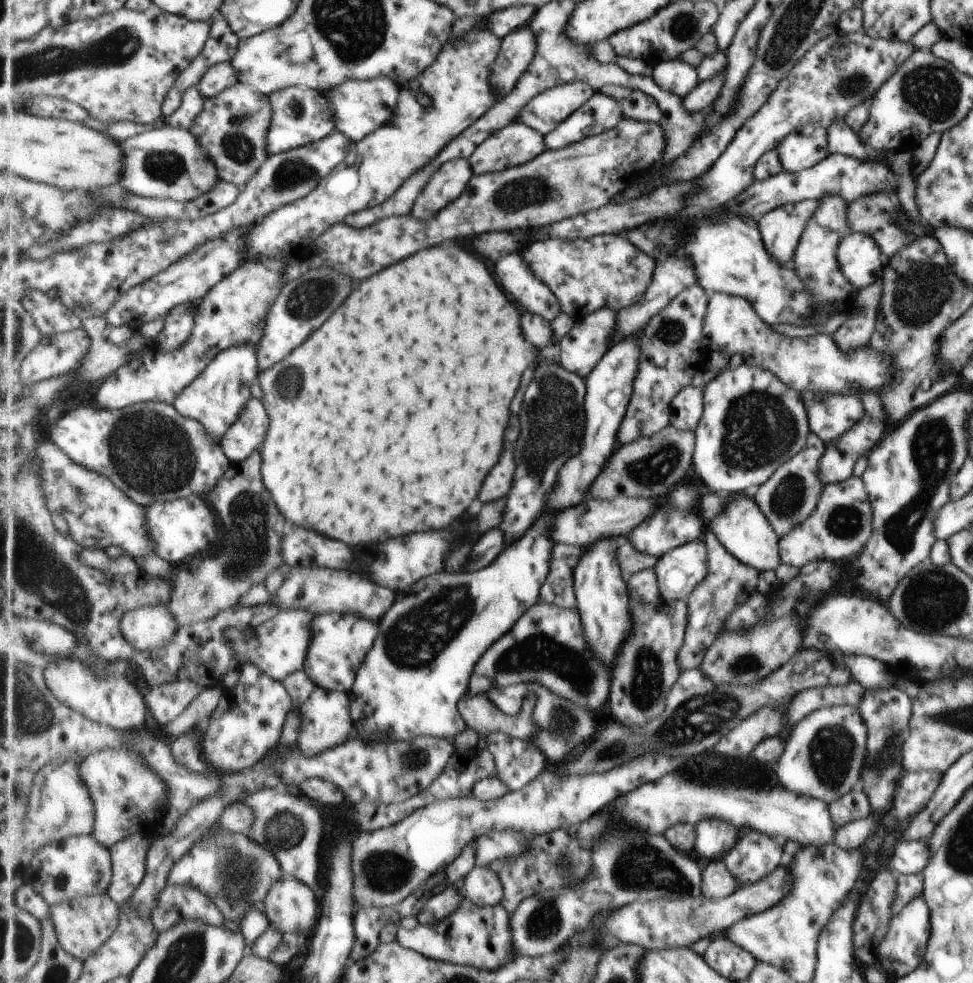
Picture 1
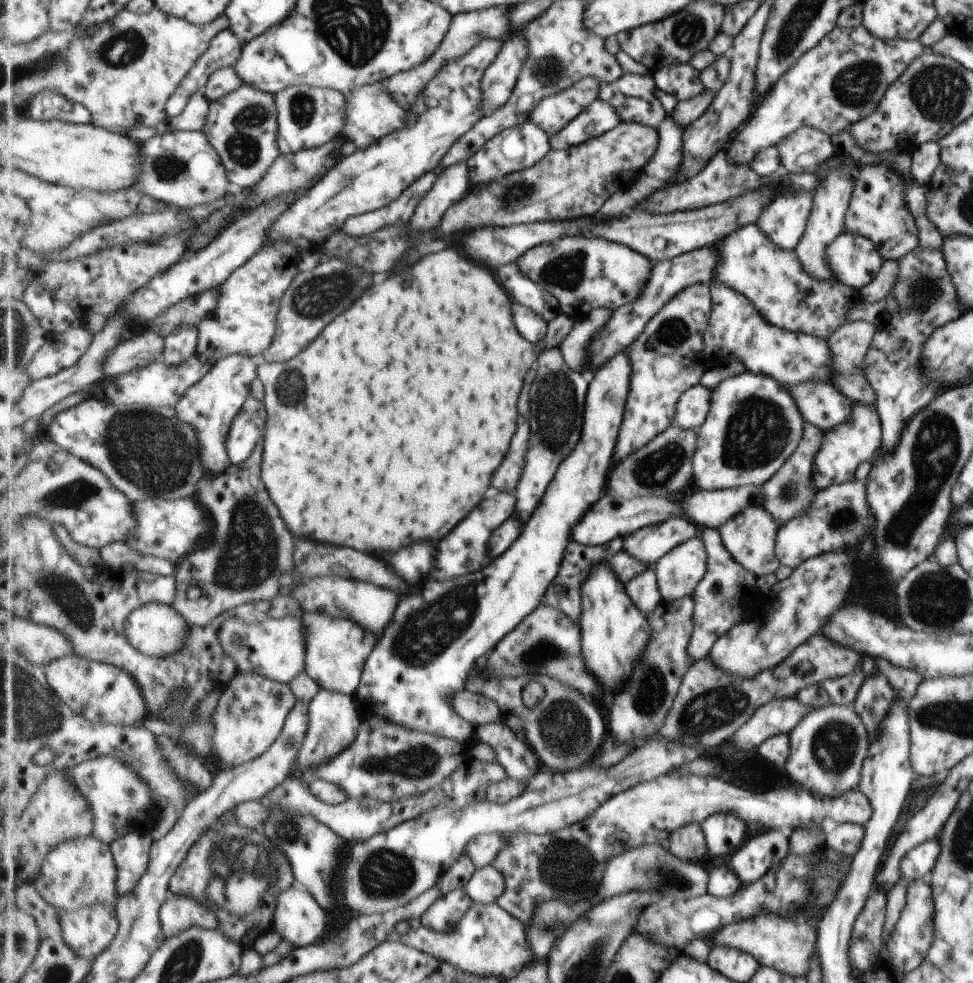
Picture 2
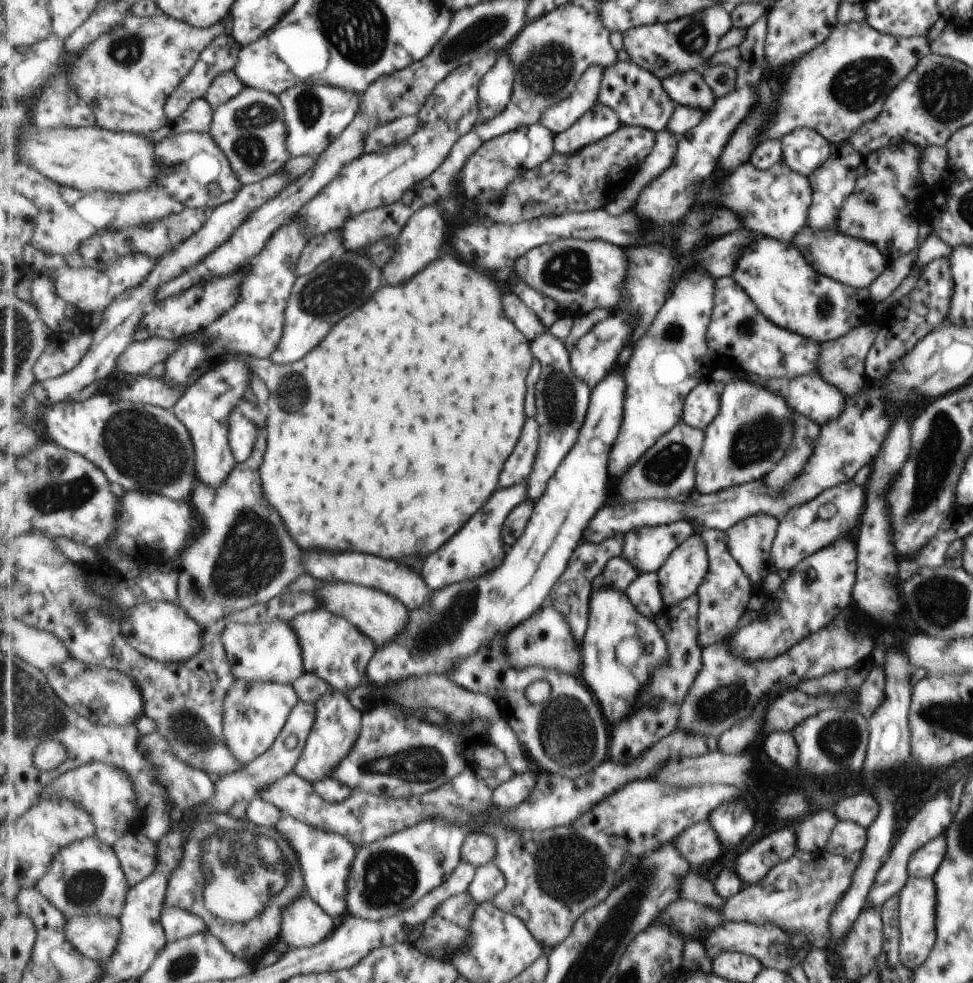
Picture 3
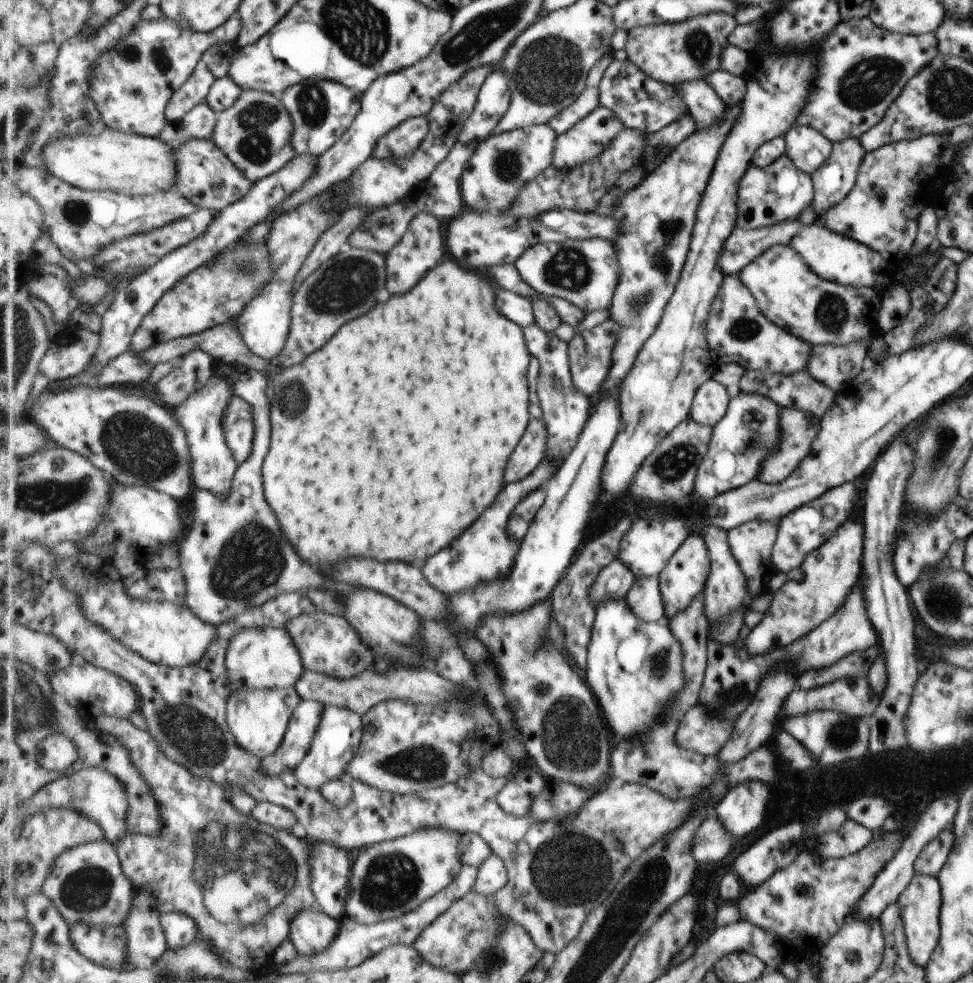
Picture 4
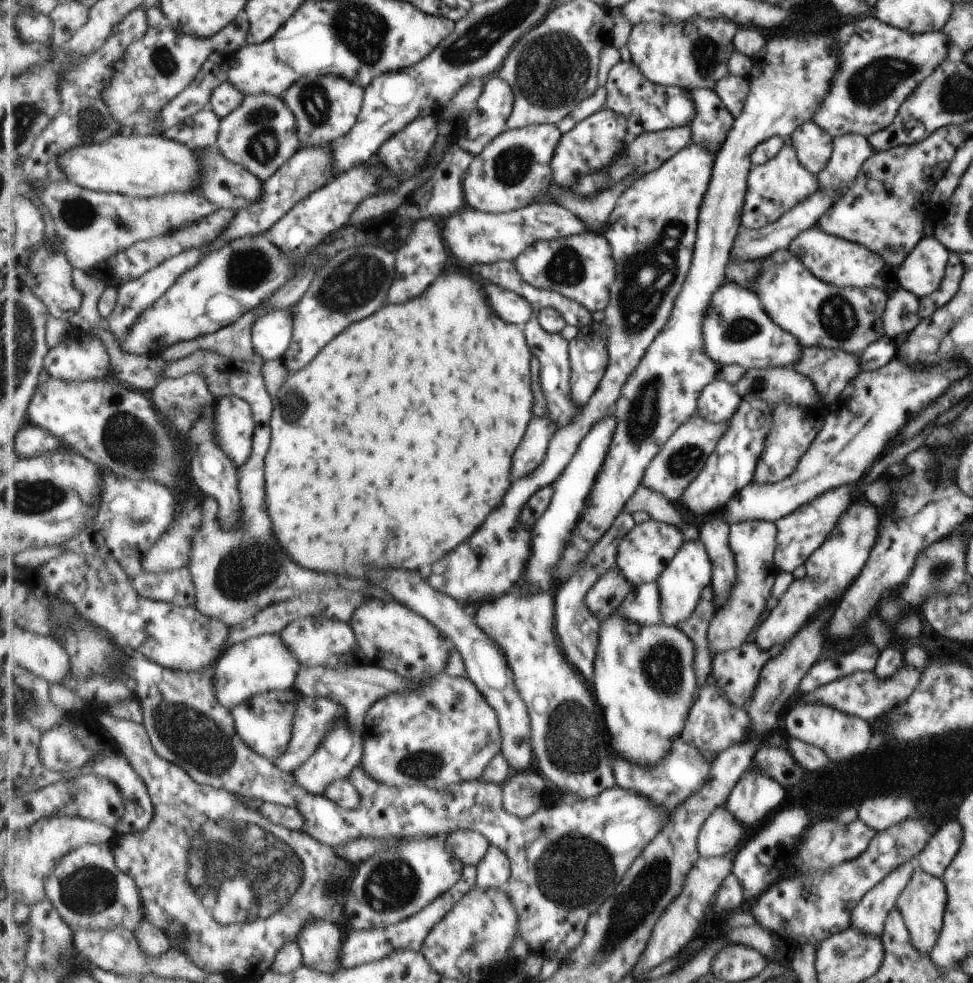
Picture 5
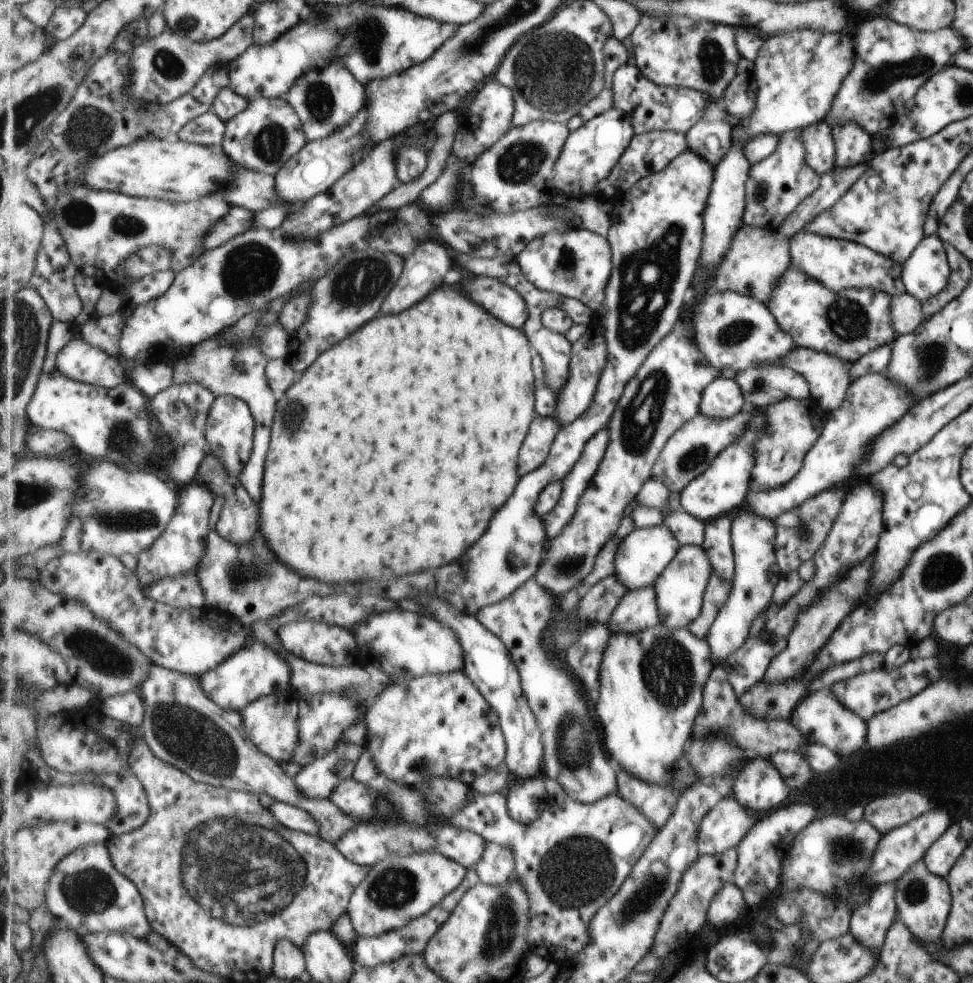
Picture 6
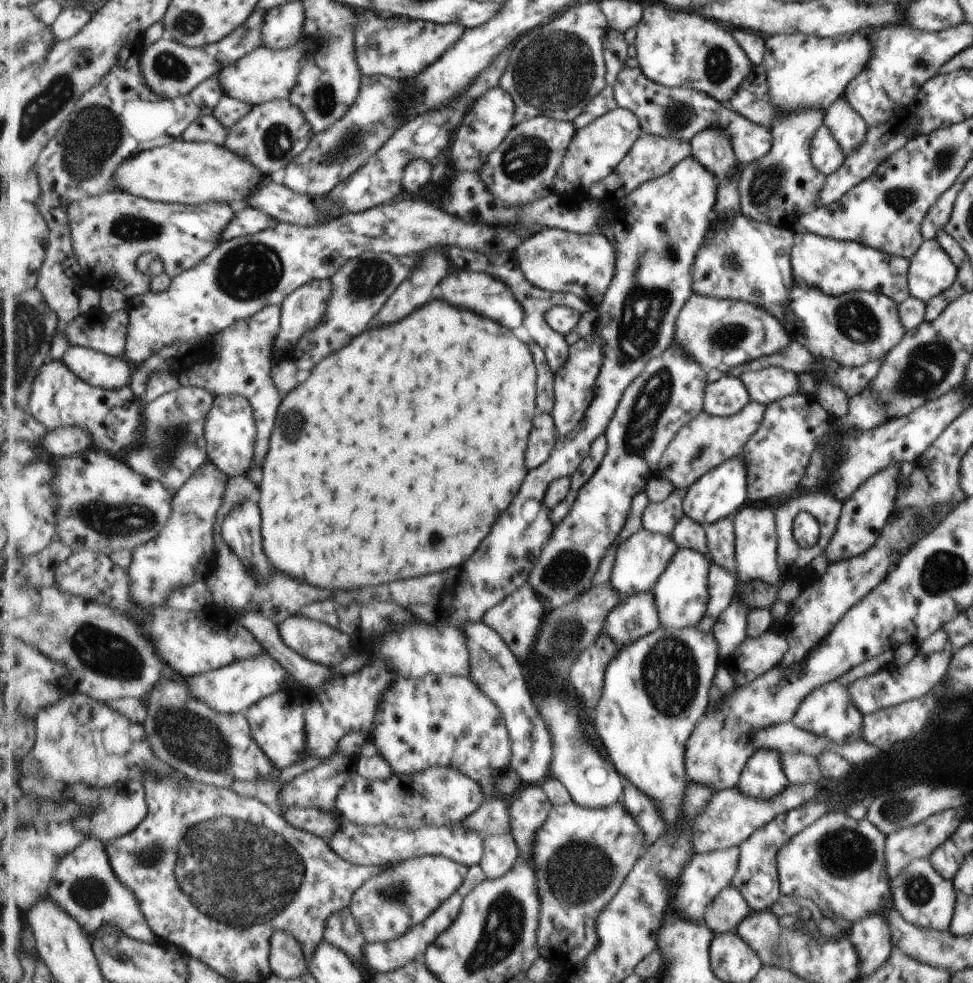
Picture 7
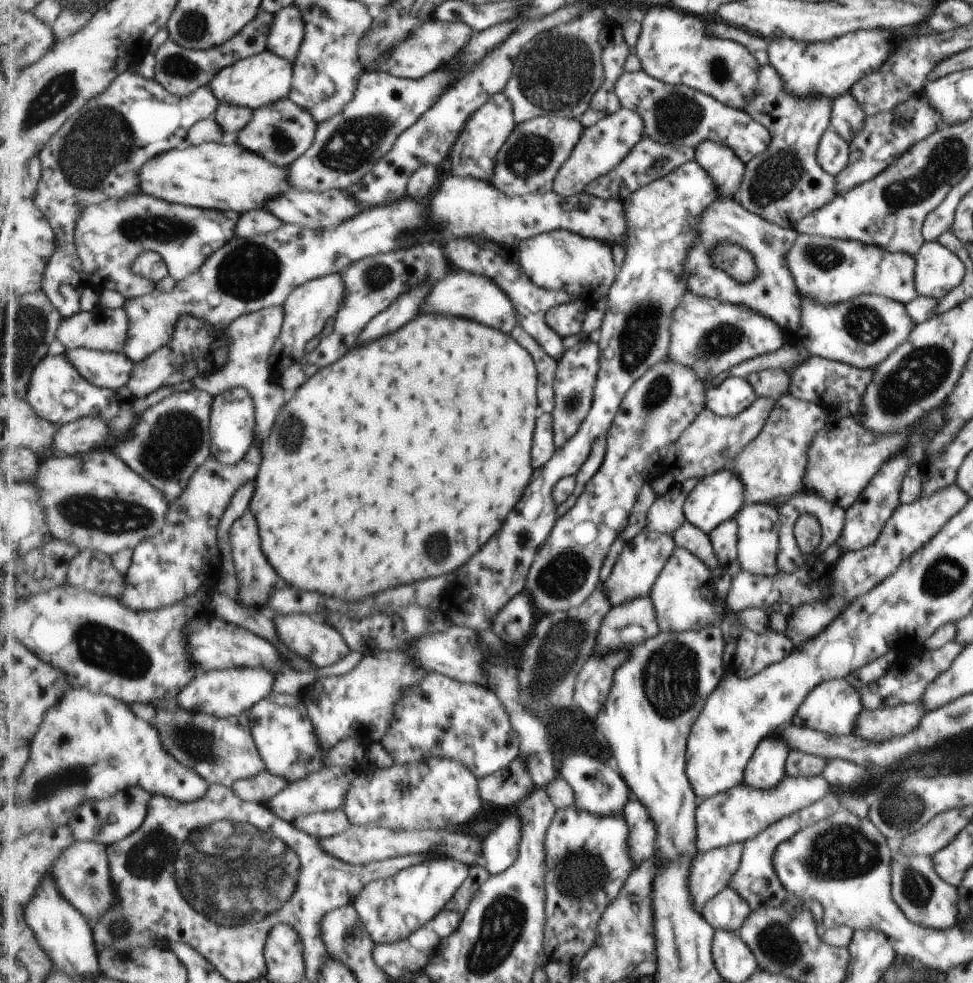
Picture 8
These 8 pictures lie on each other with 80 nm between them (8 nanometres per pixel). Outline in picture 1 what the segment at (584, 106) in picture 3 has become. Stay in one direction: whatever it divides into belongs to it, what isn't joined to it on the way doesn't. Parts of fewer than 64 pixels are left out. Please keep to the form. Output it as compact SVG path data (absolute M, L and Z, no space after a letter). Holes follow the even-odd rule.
M573 81L547 89L529 102L516 122L528 124L547 136L588 103L595 94L597 92L594 88L583 81Z

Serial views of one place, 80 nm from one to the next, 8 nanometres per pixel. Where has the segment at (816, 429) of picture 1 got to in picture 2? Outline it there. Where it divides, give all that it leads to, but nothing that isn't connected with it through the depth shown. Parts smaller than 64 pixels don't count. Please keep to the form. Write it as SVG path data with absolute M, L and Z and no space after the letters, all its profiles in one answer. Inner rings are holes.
M809 381L791 386L792 396L797 396L797 408L803 420L825 432L849 416L849 404L829 381Z

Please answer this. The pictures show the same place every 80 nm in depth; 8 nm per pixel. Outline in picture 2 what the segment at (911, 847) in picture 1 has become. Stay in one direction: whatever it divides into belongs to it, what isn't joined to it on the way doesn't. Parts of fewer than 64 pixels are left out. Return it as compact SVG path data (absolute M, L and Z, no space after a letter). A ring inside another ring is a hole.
M937 838L926 840L907 852L900 862L901 877L905 882L929 878L931 869L938 859L940 846Z

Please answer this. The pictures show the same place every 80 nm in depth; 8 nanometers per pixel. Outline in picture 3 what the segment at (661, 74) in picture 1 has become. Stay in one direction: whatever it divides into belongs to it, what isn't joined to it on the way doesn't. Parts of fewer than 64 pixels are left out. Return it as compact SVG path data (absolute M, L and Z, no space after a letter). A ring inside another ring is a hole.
M687 71L663 79L665 90L669 92L673 104L707 112L714 103L715 96L697 71Z

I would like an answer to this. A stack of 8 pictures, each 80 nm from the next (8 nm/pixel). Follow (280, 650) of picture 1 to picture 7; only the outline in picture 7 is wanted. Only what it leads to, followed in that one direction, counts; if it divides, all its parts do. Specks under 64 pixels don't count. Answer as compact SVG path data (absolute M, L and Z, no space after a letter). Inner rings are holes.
M263 652L259 656L234 662L216 671L186 677L186 682L193 697L208 704L217 712L245 714L249 707L261 699L285 688L285 672L287 671L277 660L269 653Z

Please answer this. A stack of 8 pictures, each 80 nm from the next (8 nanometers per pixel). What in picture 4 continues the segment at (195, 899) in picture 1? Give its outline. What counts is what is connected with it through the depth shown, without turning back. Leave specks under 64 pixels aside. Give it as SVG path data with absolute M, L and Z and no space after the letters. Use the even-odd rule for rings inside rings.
M163 913L160 916L171 949L180 949L197 940L198 924L186 914Z

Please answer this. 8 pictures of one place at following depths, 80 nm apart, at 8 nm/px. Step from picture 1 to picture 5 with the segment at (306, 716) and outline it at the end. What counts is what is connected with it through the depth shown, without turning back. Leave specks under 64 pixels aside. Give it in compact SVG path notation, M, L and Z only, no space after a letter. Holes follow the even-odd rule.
M347 718L342 719L327 733L318 751L294 772L296 781L306 791L316 795L325 795L332 782L350 778L353 769L362 764L363 755L364 738L362 734L350 729Z

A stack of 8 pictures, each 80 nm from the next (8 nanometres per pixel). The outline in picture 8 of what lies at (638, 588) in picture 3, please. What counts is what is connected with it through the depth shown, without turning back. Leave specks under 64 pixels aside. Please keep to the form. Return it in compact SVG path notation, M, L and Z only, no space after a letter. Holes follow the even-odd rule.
M651 597L632 600L613 607L606 614L592 656L604 657L623 649L631 652L661 632L656 605Z

